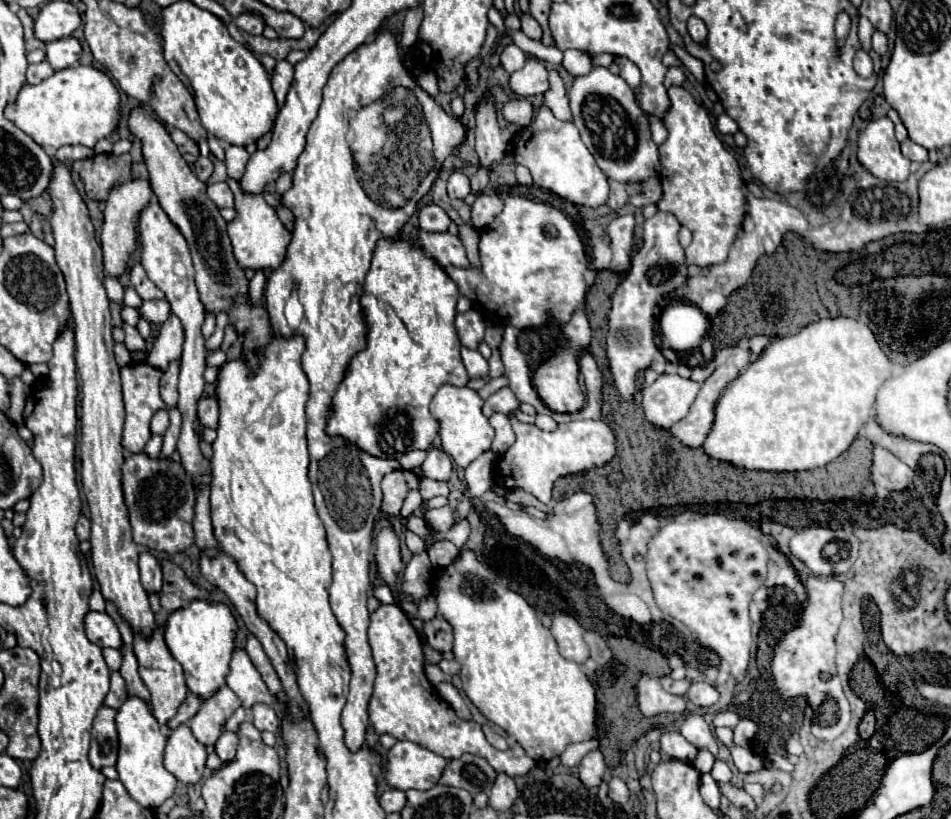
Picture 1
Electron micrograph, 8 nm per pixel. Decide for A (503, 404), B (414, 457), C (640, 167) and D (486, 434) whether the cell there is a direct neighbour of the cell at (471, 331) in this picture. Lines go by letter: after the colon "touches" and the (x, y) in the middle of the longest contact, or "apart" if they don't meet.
A: apart
B: apart
C: apart
D: apart

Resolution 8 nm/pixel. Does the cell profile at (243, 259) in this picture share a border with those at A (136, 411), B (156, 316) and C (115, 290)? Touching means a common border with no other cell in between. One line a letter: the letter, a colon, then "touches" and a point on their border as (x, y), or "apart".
A: apart
B: apart
C: apart

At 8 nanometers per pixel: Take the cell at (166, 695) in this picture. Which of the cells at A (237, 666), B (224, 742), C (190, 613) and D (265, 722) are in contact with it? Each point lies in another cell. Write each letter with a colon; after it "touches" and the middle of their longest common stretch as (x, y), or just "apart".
A: apart
B: apart
C: touches (175, 659)
D: apart

